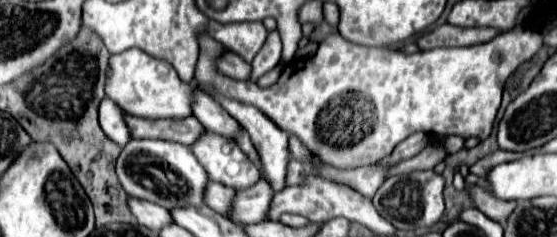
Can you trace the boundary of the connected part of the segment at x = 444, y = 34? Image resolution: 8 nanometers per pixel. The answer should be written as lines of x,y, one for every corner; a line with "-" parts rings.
443,24
435,28
433,32
419,38
421,50
431,50
437,46
469,46
469,44
481,44
489,38
495,38
501,30
497,28
457,28
451,24

